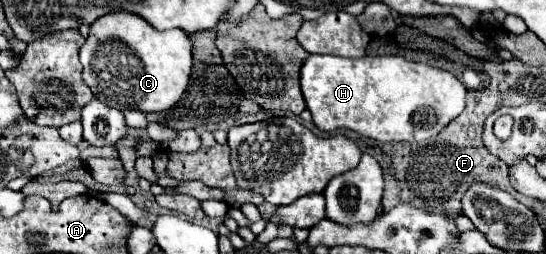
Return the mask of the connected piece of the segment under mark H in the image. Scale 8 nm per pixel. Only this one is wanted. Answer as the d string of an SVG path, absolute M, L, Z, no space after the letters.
M312 54L300 70L302 94L318 130L332 132L338 128L354 130L380 142L422 142L436 136L450 120L464 110L464 84L446 70L410 62L402 56L362 56L358 60L340 56Z

